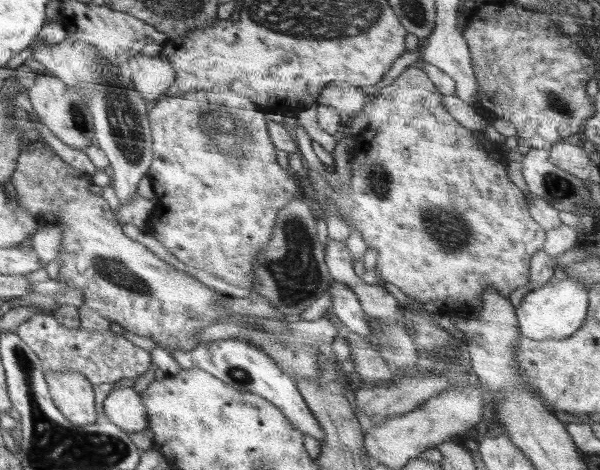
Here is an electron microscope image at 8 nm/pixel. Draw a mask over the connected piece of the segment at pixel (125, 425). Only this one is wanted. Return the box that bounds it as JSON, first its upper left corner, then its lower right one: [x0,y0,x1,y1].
[102,383,147,434]

